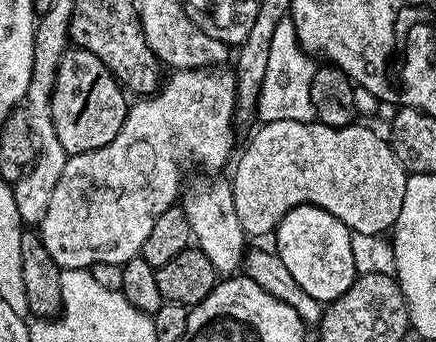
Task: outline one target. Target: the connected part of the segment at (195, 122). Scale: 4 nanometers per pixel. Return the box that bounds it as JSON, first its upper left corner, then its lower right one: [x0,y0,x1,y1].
[40,67,236,269]

